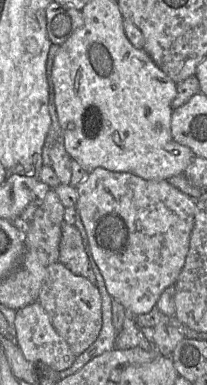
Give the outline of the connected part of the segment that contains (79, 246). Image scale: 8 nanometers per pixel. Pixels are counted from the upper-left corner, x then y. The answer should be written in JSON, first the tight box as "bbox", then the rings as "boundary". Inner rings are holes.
{"bbox":[59,221,96,284],"boundary":[[[65,221],[61,224],[59,262],[72,273],[83,276],[96,284],[96,276],[85,252],[80,232],[74,225]]]}

